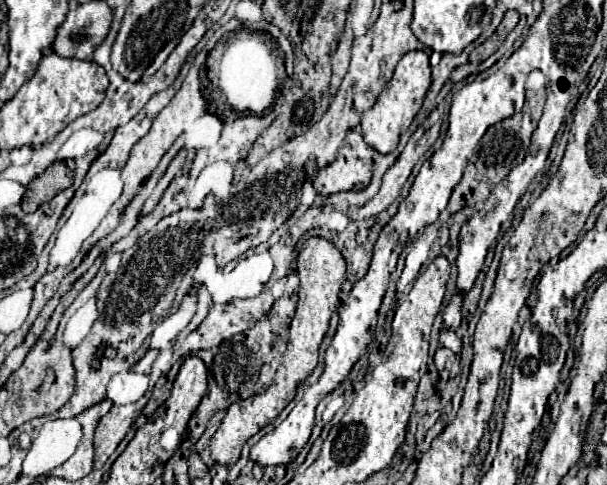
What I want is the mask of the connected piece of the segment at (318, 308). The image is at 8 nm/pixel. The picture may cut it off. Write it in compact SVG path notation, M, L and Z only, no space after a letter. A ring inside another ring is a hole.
M309 238L303 242L299 250L297 270L301 278L299 304L297 304L297 314L291 322L289 342L287 342L287 350L283 354L281 366L277 368L273 384L263 394L255 394L247 400L241 400L229 406L219 430L211 438L211 458L217 464L235 464L239 460L243 444L253 434L257 434L263 426L267 426L271 420L279 416L279 412L295 398L297 386L303 384L307 376L313 372L313 368L317 366L319 344L323 342L323 336L329 328L331 314L337 310L339 290L341 290L341 284L345 282L345 260L329 240Z

